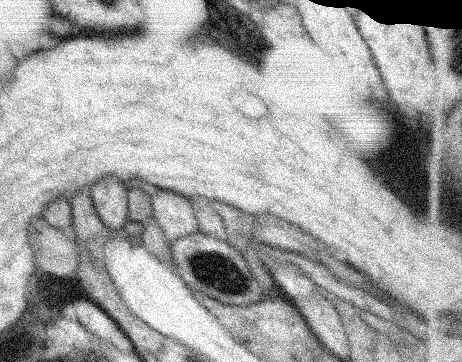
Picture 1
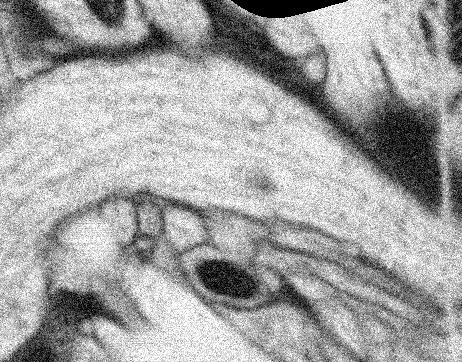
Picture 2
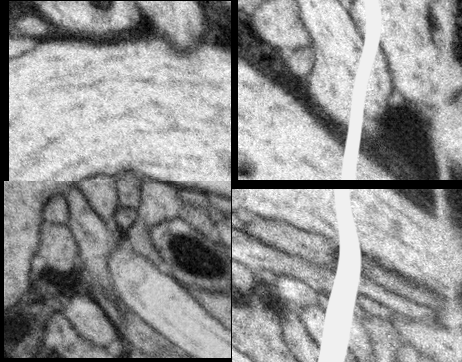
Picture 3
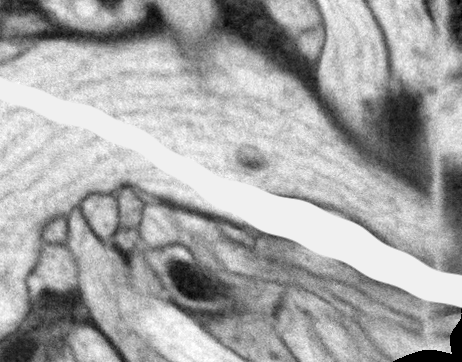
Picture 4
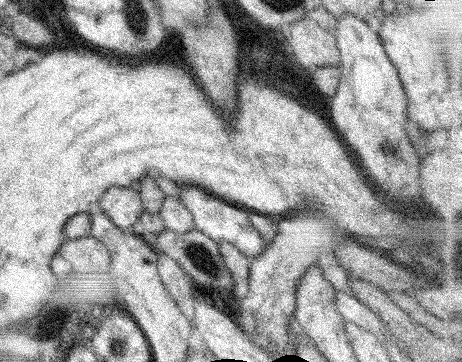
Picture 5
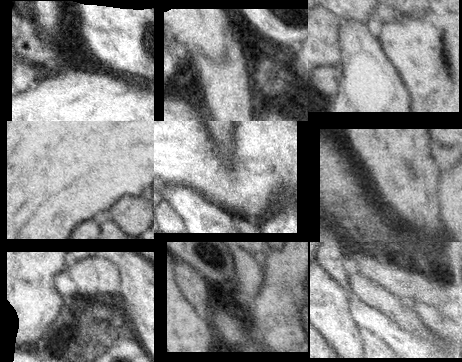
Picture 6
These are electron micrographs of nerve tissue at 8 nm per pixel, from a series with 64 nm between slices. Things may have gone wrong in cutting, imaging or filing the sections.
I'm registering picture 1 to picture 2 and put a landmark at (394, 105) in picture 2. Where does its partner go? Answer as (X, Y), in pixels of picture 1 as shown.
(390, 112)

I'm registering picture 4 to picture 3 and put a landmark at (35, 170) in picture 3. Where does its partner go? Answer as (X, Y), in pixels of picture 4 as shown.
(36, 186)

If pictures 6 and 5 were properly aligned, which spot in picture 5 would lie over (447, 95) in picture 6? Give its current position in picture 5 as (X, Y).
(443, 98)

